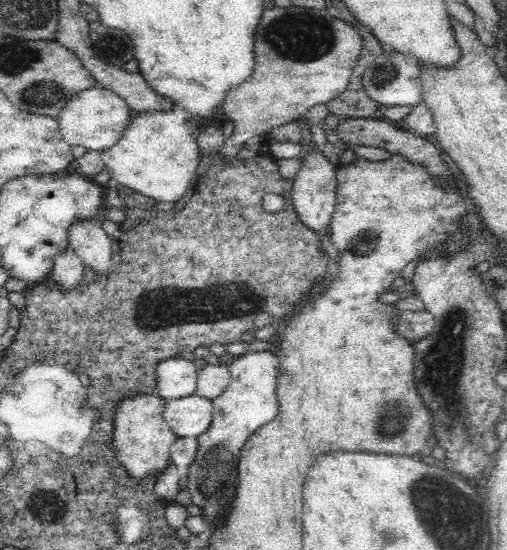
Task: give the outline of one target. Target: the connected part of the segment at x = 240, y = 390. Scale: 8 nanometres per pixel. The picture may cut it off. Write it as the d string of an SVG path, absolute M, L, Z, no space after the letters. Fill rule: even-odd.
M249 351L235 359L227 369L230 373L229 385L219 397L212 399L211 425L203 435L196 438L198 450L194 462L185 470L189 476L186 488L191 493L193 505L203 511L207 533L227 523L227 515L230 514L238 486L237 467L243 446L257 429L275 419L279 413L276 378L280 364L273 352Z

